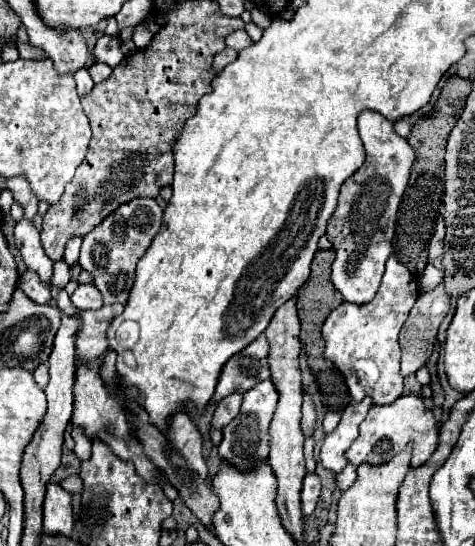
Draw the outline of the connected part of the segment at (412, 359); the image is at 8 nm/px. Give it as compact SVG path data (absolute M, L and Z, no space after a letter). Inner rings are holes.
M442 285L436 287L434 291L422 293L422 295L416 299L416 303L414 303L414 307L412 307L412 311L410 311L410 315L408 315L408 319L406 319L404 327L402 327L402 331L400 331L402 375L404 375L404 377L416 373L422 365L426 365L428 357L430 357L432 351L434 351L434 343L436 343L438 327L440 327L444 315L448 313L448 309L450 309L450 299L446 297L446 291L444 291Z

